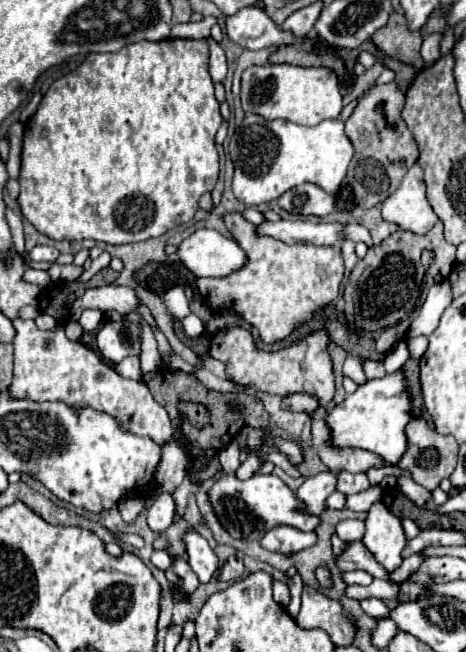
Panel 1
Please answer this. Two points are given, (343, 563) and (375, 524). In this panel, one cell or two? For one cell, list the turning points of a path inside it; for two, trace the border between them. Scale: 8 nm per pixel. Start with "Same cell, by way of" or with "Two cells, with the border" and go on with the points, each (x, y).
Two cells, with the border (361, 541), (366, 546), (366, 549), (374, 555), (376, 561), (390, 574)

